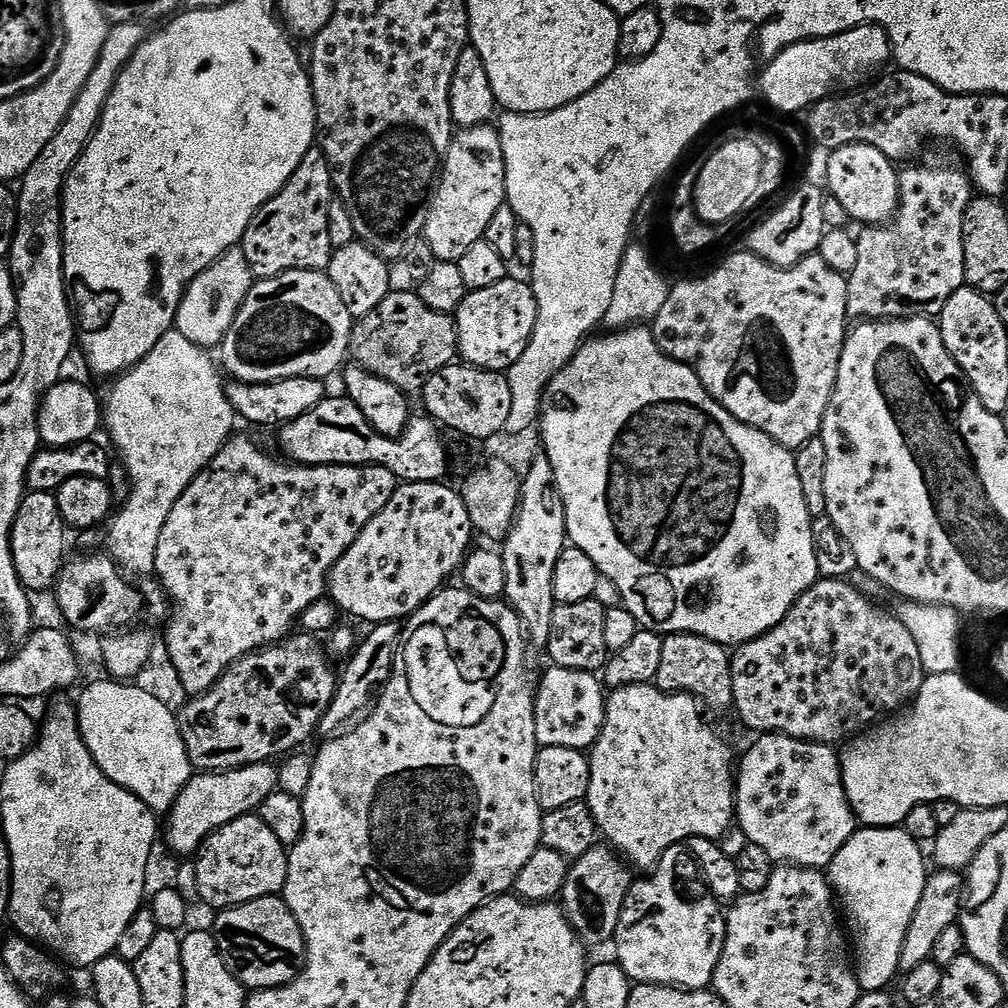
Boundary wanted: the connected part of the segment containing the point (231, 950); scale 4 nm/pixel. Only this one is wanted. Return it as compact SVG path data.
M279 895L263 896L245 904L236 904L225 908L219 913L216 925L210 928L211 934L218 942L218 950L222 954L222 962L244 984L245 989L259 990L262 988L281 988L284 984L293 984L304 969L304 961L308 955L304 945L304 935L286 902Z

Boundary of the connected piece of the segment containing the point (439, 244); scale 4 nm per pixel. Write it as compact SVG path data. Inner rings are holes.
M491 123L457 131L444 157L442 175L430 201L428 221L422 237L434 250L437 261L462 258L474 242L484 238L486 226L498 206L506 202L506 162L499 131Z

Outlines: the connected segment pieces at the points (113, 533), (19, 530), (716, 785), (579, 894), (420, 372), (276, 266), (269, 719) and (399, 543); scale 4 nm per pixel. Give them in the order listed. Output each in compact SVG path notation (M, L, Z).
M178 331L162 334L162 338L158 338L158 346L154 346L146 358L111 381L108 400L106 396L103 401L102 420L106 432L108 428L112 435L111 447L114 452L116 447L115 455L118 460L120 455L119 463L128 474L128 494L121 503L124 505L121 508L119 505L107 525L107 551L121 569L133 577L151 577L155 573L158 538L162 535L162 526L166 526L166 518L170 518L170 510L174 510L174 502L182 498L190 482L194 482L197 474L203 472L206 465L224 449L233 435L232 427L238 424L236 412L228 401L225 381L220 381L221 369L217 361L208 356L211 355L205 349L190 342L190 338L185 338Z
M29 491L20 504L12 527L12 557L18 578L29 593L44 592L60 579L60 570L66 563L64 556L66 525L58 510L55 495L50 492Z
M655 683L618 688L607 697L602 734L596 745L590 749L590 786L586 803L594 814L594 822L599 835L633 869L651 870L662 858L662 854L666 854L666 850L670 850L670 846L684 844L690 838L710 838L719 841L720 836L727 834L728 827L733 827L736 814L736 789L734 787L732 748L704 721L703 711L705 712L705 709L702 707L701 701L697 700L695 696L690 696L687 692L663 692L662 689L656 687Z
M604 842L596 843L586 850L586 854L571 861L562 893L562 907L572 928L585 945L604 944L607 940L609 943L615 937L626 894L634 883L631 874L629 865Z
M393 290L388 293L386 298L382 298L382 302L378 302L378 306L374 306L374 310L370 310L370 314L359 317L353 323L352 337L350 338L350 346L348 347L349 357L360 368L370 370L370 374L378 374L378 378L386 378L386 382L394 382L394 386L401 388L405 394L413 394L412 392L419 393L423 389L424 384L434 374L438 374L438 370L442 370L448 364L453 363L457 359L458 353L456 351L456 321L449 313L439 312L438 310L430 310L430 306L426 306L422 302L422 298L415 291L412 292L399 292L399 290Z
M314 146L308 151L306 158L302 158L302 162L298 162L298 170L294 170L294 174L286 182L286 186L282 186L282 190L278 194L274 194L274 198L270 198L270 202L266 202L266 206L262 206L262 210L258 210L258 214L254 214L254 218L246 230L242 247L246 254L246 262L250 262L253 277L280 276L283 272L293 272L299 268L311 272L327 269L334 251L328 233L328 211L333 199L332 171L328 165L328 159L320 147Z
M308 634L289 635L278 644L269 644L257 652L251 652L235 660L217 680L209 692L193 696L188 705L178 712L181 736L186 754L197 773L233 772L251 764L266 764L295 753L299 744L304 744L317 735L320 720L332 704L338 683L338 672L324 661L325 653Z
M444 482L401 483L390 502L386 502L386 506L382 506L382 510L370 518L362 534L358 534L354 546L346 550L328 578L327 595L333 604L339 606L341 613L348 615L349 612L360 620L369 620L372 626L404 622L445 587L451 581L448 580L451 576L453 579L457 575L465 556L473 547L474 529L463 495L446 485Z

